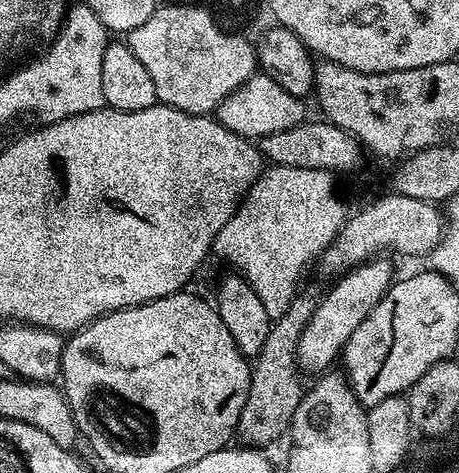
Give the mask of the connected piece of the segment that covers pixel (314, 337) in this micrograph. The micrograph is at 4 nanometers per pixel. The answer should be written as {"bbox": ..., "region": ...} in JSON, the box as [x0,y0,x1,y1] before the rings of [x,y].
{"bbox":[296,256,396,375],"region":[[[386,256],[372,258],[362,265],[353,267],[337,279],[338,282],[326,295],[317,299],[308,324],[304,324],[304,332],[300,332],[300,344],[296,348],[299,371],[307,375],[326,372],[330,366],[339,361],[342,350],[348,344],[352,332],[360,328],[360,324],[370,315],[372,308],[385,296],[395,281],[396,273],[390,267]]]}

